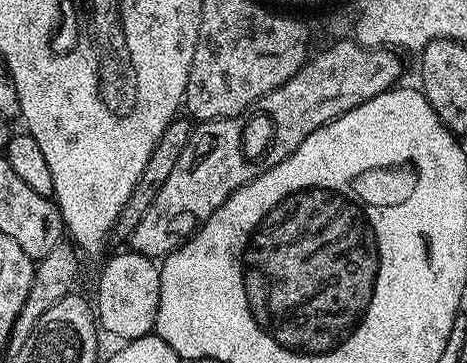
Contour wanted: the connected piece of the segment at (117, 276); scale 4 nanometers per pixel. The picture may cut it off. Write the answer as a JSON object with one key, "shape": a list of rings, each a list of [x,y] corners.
{"shape":[[[126,252],[115,254],[103,266],[99,274],[99,291],[93,298],[93,310],[97,315],[98,325],[107,334],[119,340],[144,338],[155,329],[157,304],[161,300],[160,263],[156,259]]]}

